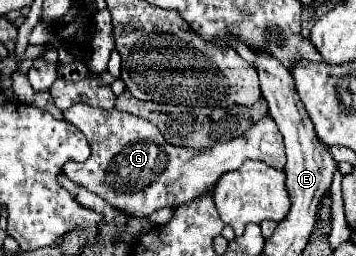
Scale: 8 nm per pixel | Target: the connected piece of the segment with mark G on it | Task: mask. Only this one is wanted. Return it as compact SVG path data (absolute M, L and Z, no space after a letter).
M72 105L64 111L64 119L76 125L92 147L92 155L86 161L68 161L64 173L68 179L94 191L128 217L142 219L158 209L174 209L192 201L200 193L206 193L222 173L238 169L246 159L258 159L274 169L284 169L286 165L284 141L270 115L262 117L242 137L218 143L210 149L170 145L152 121L122 113L116 107L94 109L90 105Z

